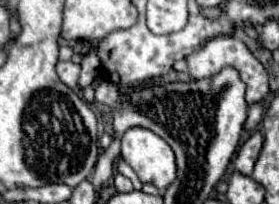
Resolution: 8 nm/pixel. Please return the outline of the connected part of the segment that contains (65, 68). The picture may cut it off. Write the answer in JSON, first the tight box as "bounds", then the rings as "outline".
{"bounds":[57,62,81,90],"outline":[[[59,62],[57,64],[57,74],[61,78],[61,82],[65,82],[69,88],[77,90],[77,80],[79,80],[79,72],[81,66],[75,62]]]}

